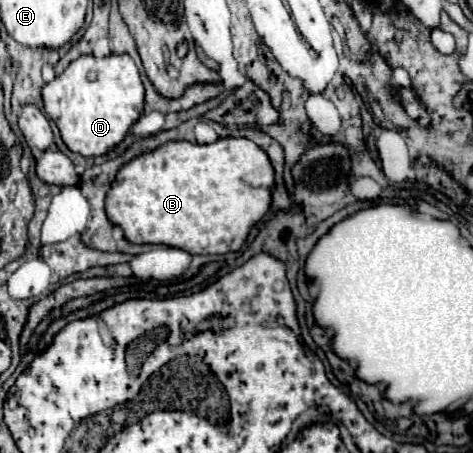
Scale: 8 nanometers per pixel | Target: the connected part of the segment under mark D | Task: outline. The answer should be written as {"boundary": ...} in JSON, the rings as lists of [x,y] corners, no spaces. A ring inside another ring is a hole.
{"boundary":[[[85,55],[47,83],[41,91],[45,113],[59,127],[61,139],[69,151],[83,157],[103,155],[115,147],[131,129],[131,123],[143,113],[143,83],[137,65],[129,55],[93,57]]]}

